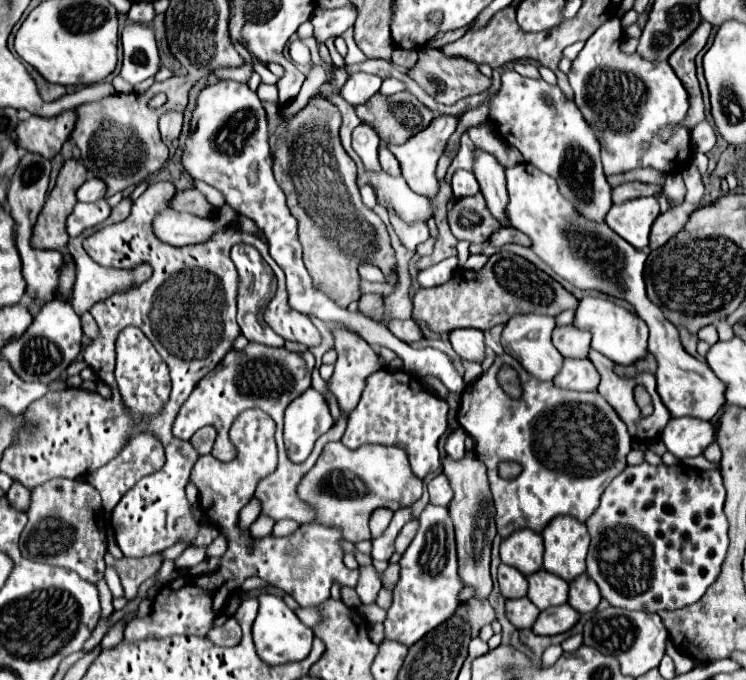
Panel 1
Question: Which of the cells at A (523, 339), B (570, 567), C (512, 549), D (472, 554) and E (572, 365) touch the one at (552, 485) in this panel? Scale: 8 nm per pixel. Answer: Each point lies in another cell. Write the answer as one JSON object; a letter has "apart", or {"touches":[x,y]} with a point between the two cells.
{"A":{"touches":[525,369]},"B":{"touches":[561,515]},"C":{"touches":[521,529]},"D":{"touches":[489,488]},"E":{"touches":[572,389]}}

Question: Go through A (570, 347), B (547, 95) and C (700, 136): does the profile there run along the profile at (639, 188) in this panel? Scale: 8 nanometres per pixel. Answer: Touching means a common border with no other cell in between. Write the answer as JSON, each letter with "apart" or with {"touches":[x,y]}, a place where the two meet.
{"A":"apart","B":{"touches":[611,196]},"C":"apart"}

